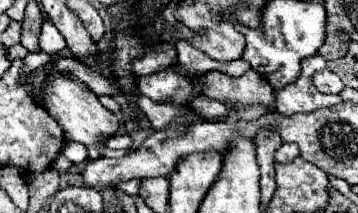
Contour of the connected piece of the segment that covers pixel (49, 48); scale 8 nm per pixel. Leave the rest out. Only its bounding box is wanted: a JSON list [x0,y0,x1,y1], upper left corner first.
[39,17,67,55]

